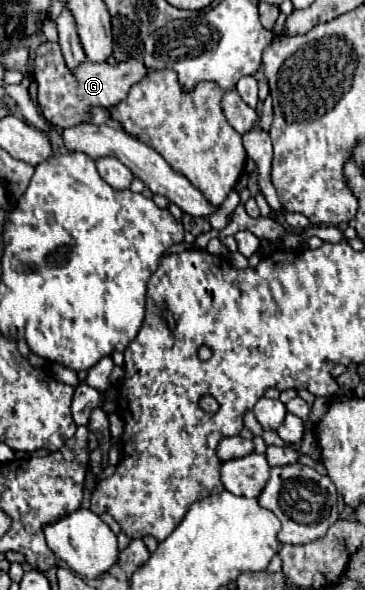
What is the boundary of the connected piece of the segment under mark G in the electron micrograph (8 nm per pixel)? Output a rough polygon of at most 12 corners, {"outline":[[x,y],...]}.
{"outline":[[43,40],[33,58],[41,114],[55,128],[113,108],[149,70],[65,66],[57,42]]}

